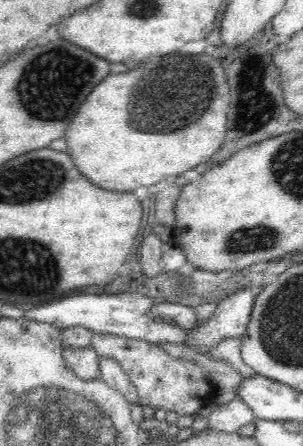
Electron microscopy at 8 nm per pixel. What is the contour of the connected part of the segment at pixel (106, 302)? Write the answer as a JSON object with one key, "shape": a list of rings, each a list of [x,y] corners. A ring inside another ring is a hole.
{"shape":[[[121,292],[121,294],[81,294],[81,296],[69,296],[39,306],[39,308],[23,308],[23,318],[40,324],[55,324],[63,330],[73,326],[81,326],[91,330],[93,333],[113,334],[114,336],[125,336],[127,339],[141,340],[149,343],[182,344],[188,336],[188,330],[184,330],[177,324],[166,324],[165,322],[154,322],[149,316],[149,308],[154,306],[153,300],[142,296],[140,292]]]}

